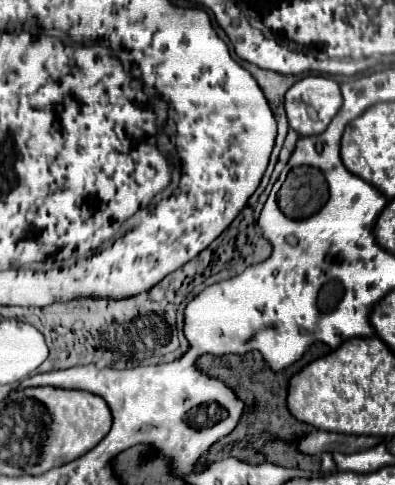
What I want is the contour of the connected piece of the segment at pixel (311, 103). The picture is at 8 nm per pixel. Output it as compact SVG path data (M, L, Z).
M307 75L301 81L297 81L285 95L285 111L287 111L289 127L293 131L297 131L301 137L311 137L311 135L323 133L341 107L343 107L343 95L341 95L339 83L329 77Z

